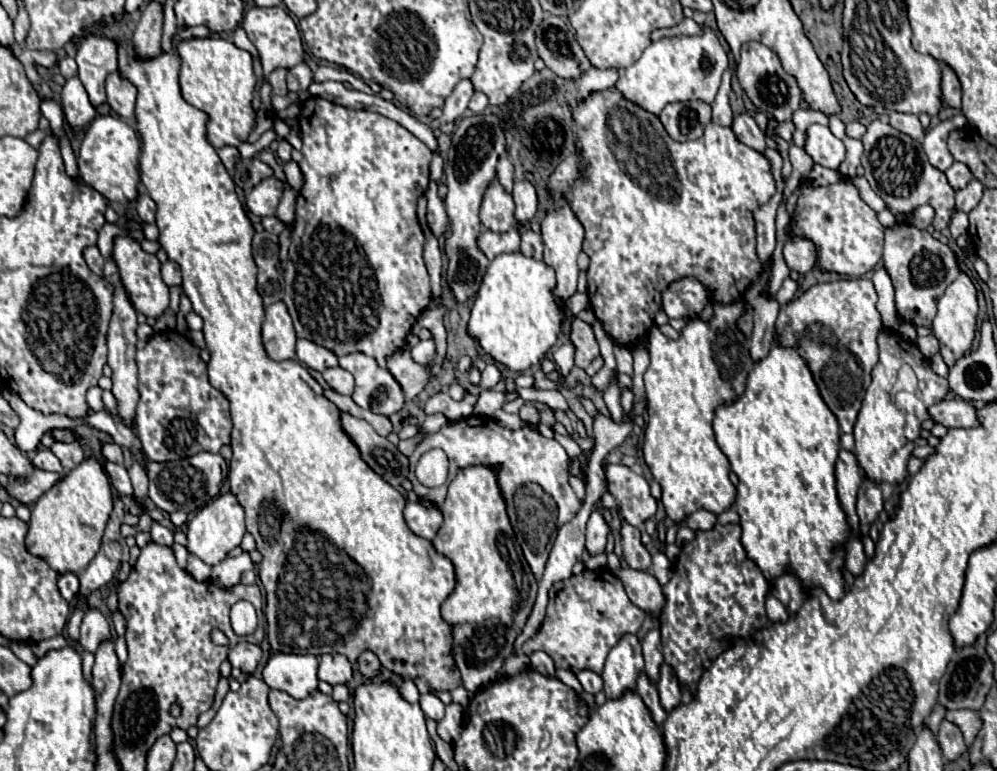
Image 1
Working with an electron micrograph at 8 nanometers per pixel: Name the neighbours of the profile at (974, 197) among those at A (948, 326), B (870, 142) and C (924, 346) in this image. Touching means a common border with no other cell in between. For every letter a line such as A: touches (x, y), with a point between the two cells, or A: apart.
A: apart
B: touches (954, 200)
C: apart

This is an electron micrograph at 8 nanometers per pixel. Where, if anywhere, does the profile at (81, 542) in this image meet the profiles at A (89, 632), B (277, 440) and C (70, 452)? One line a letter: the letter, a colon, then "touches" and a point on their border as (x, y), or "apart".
A: apart
B: apart
C: touches (76, 466)

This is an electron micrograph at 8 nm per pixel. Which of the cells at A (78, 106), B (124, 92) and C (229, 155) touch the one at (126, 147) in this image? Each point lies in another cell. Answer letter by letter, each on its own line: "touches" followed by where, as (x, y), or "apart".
A: touches (90, 122)
B: touches (121, 118)
C: apart

